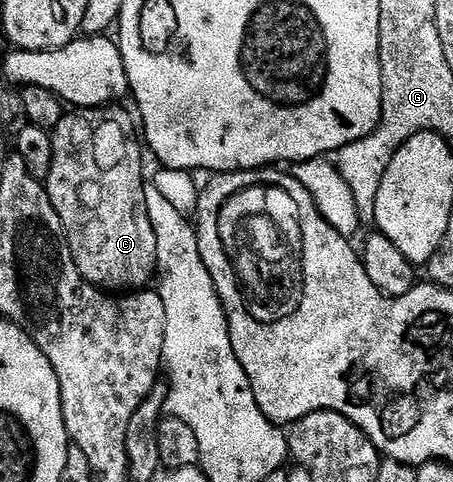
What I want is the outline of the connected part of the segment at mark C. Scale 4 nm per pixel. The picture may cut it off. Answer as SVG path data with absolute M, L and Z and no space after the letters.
M119 107L64 112L59 124L50 134L53 143L53 167L49 167L45 188L61 219L63 232L67 234L77 271L81 271L89 284L107 291L139 291L150 286L147 285L150 281L152 284L153 274L157 269L157 239L146 211L143 190L144 150L137 136L137 125L133 117L131 122L131 117L125 110L115 108Z

